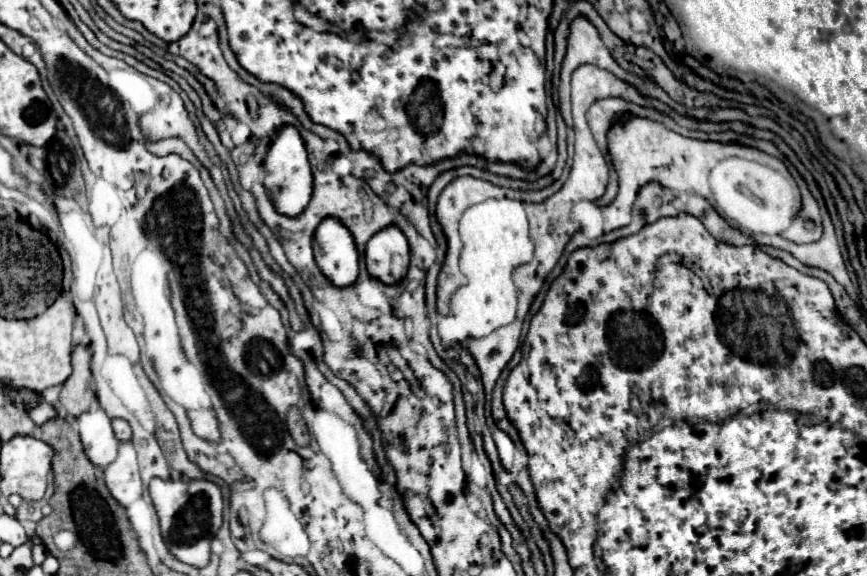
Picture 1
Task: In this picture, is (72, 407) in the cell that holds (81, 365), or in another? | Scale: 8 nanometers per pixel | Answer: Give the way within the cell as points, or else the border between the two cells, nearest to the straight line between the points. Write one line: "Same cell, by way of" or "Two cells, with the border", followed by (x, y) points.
Same cell, by way of (79, 386)

